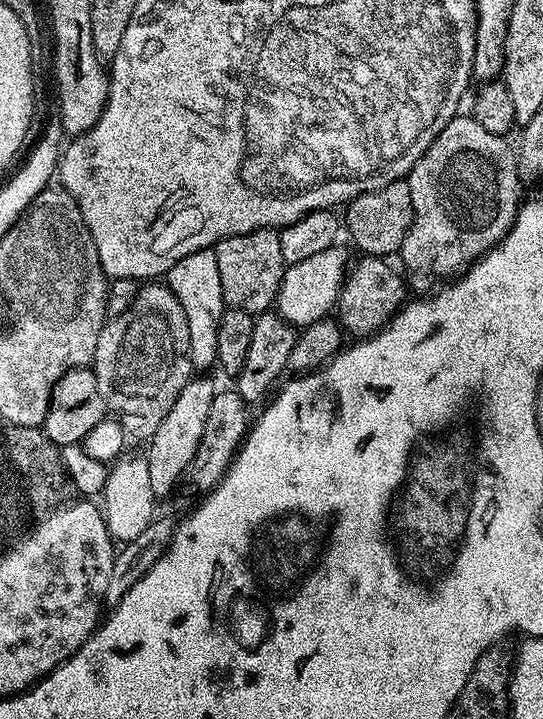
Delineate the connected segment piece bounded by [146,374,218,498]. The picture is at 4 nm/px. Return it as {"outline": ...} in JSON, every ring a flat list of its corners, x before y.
{"outline":[[197,375,186,386,182,386,178,402,170,406,170,414,162,418,162,426,158,426,152,439,147,441,146,459,149,464,151,489,158,498,170,495,175,490,176,483,184,480,184,472,198,450,198,442,202,442,202,430,206,430,206,414,210,414,210,402,214,402,218,391,218,385,204,376,207,375]]}

